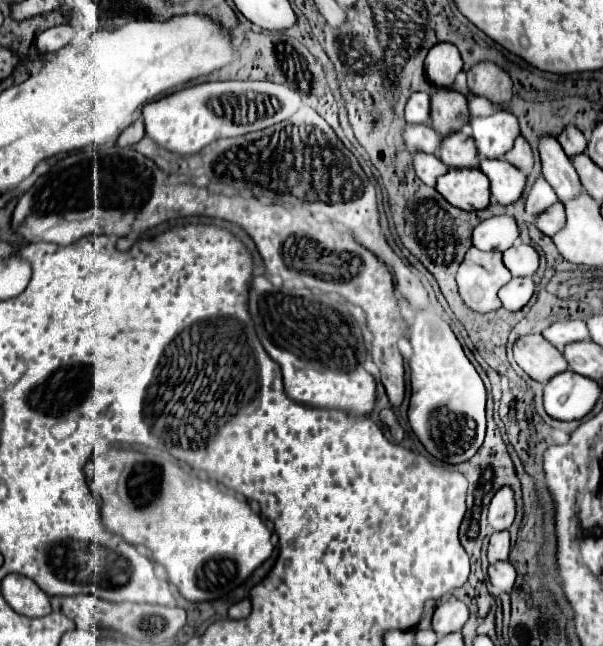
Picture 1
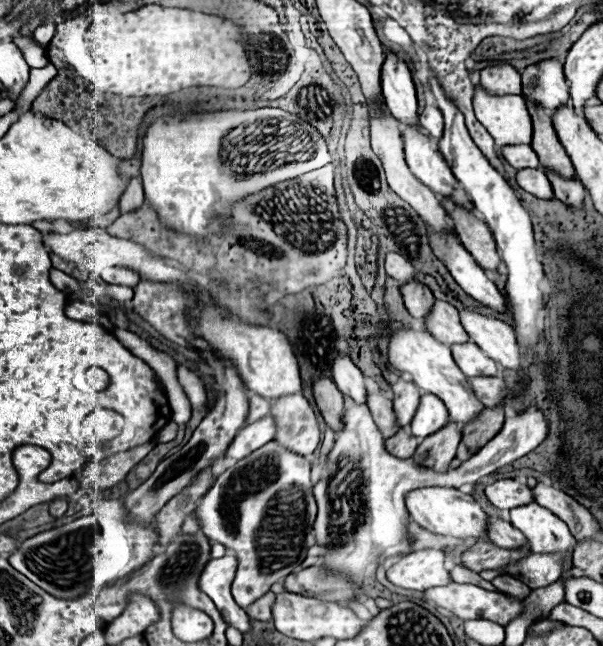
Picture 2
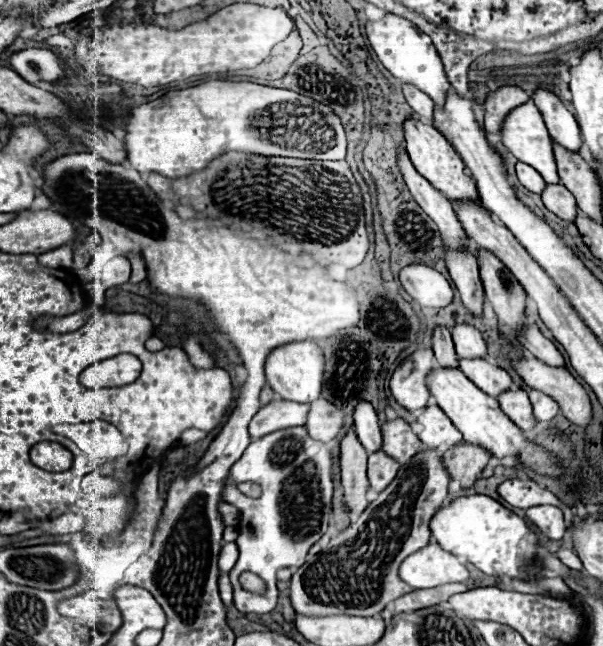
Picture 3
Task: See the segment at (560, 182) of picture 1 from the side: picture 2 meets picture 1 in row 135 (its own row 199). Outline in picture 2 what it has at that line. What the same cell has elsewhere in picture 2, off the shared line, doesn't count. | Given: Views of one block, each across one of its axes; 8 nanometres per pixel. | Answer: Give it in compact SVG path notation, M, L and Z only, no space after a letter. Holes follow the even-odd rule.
M532 168L532 170L518 170L516 172L516 182L522 190L534 194L536 198L552 198L552 186L546 178L546 174L540 168Z

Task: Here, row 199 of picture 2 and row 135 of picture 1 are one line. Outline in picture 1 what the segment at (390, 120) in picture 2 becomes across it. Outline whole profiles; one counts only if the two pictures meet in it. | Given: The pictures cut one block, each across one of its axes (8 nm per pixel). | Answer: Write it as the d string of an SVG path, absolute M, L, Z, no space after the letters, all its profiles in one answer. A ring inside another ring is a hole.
M408 124L404 128L404 146L410 152L436 154L440 146L440 136L428 124Z

